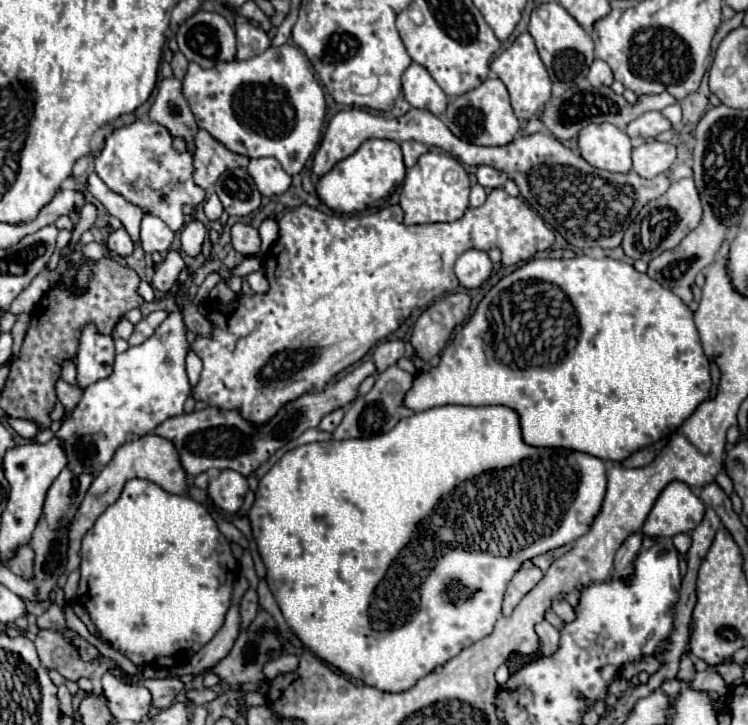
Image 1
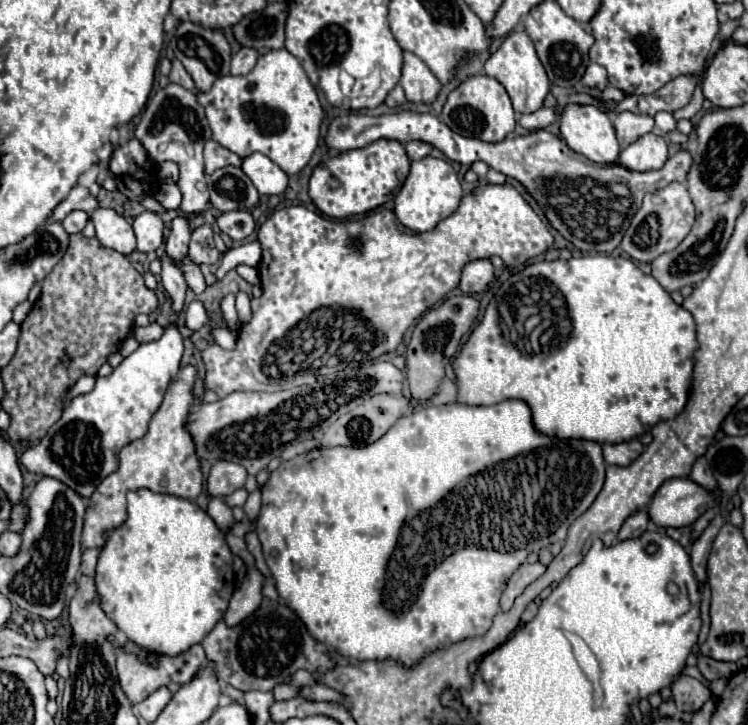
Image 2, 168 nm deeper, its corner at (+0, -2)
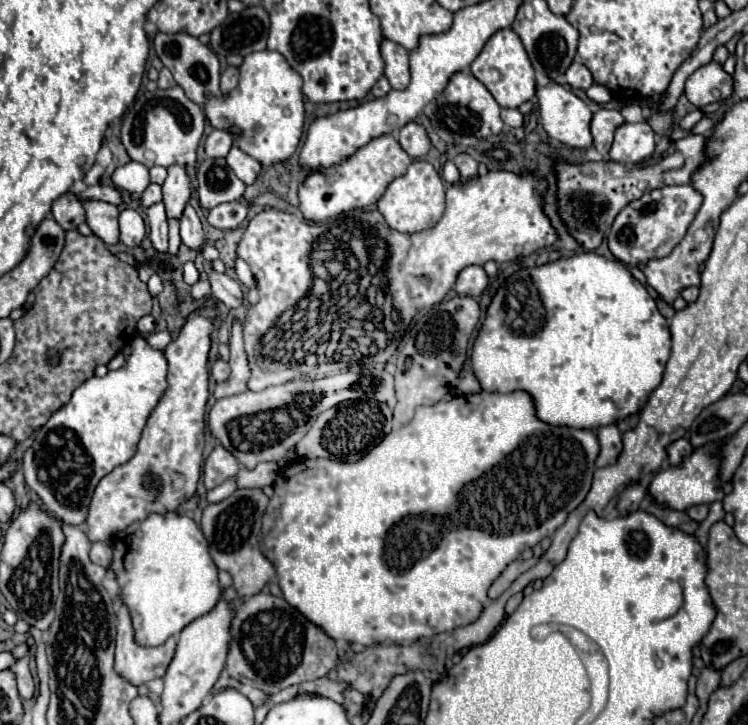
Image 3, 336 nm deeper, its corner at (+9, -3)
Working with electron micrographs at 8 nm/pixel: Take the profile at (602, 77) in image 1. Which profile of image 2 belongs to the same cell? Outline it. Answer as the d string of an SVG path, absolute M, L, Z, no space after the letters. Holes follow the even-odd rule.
M590 63L586 73L582 75L582 85L586 87L596 87L596 89L604 89L608 87L608 75L606 75L606 69L600 67L598 63Z

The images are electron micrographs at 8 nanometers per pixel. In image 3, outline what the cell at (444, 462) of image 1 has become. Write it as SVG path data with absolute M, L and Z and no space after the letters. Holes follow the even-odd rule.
M477 392L477 394L465 394L465 396L455 396L451 400L441 400L433 406L425 406L425 408L417 408L415 416L411 422L395 428L393 432L389 432L375 448L371 448L361 460L357 462L341 462L341 460L329 460L329 458L315 458L315 460L309 460L309 458L301 458L301 460L295 460L295 462L289 462L285 468L279 470L275 482L273 482L273 496L269 498L269 506L265 510L265 516L263 516L263 540L261 540L261 550L265 554L265 558L275 566L277 570L277 578L279 578L279 588L283 592L283 598L293 606L297 608L309 622L313 622L315 626L319 626L327 636L331 636L333 640L347 640L351 644L363 644L363 646L371 646L371 644L383 644L385 640L391 640L391 642L413 642L413 640L419 640L423 636L433 636L433 634L443 634L443 632L451 632L455 628L461 628L461 626L467 626L467 624L473 624L481 612L483 612L483 606L487 602L487 590L489 586L499 578L499 574L507 568L507 564L511 564L513 560L517 560L521 556L523 550L527 548L533 548L541 538L545 536L551 536L565 520L567 516L585 500L589 488L591 488L591 480L593 480L593 472L595 472L595 458L599 454L599 444L597 444L597 436L593 430L577 430L577 428L557 428L557 426L549 426L545 422L541 422L537 416L535 416L535 408L533 408L533 400L527 392L509 392L509 394L489 394L489 392Z

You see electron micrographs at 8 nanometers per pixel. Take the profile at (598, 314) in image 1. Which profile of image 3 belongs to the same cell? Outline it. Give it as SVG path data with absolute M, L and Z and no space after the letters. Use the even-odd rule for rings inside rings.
M583 252L583 254L571 256L571 258L559 258L555 262L547 262L543 266L523 268L523 270L515 272L497 290L497 294L493 296L493 300L487 308L483 326L477 334L477 340L471 350L471 370L485 392L499 392L499 394L515 392L515 390L529 392L535 402L537 418L541 422L547 422L551 426L571 426L571 428L581 428L581 430L597 430L601 426L617 424L617 422L637 414L645 406L645 400L649 400L653 388L657 388L657 384L661 384L661 380L663 380L669 352L671 352L671 330L669 330L665 316L661 316L655 300L651 298L647 286L643 286L639 280L635 280L631 276L631 272L619 260L605 258L595 252Z

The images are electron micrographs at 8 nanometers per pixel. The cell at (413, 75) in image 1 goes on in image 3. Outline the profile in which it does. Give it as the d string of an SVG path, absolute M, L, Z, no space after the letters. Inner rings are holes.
M391 40L381 42L381 56L385 60L385 76L395 90L403 90L411 82L409 52Z

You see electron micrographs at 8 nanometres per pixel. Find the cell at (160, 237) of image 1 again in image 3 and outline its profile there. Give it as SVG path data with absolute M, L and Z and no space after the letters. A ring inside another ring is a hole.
M131 208L119 214L119 228L121 228L121 242L129 248L137 248L143 242L147 232L143 218Z

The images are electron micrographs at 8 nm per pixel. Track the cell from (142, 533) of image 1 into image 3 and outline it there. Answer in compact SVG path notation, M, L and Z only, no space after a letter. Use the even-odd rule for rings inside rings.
M179 512L165 514L149 514L145 520L137 520L125 528L125 534L113 540L113 558L107 566L119 584L117 598L129 608L135 642L139 646L157 648L165 644L167 638L177 636L187 624L197 620L199 616L211 612L221 598L221 586L217 578L217 566L209 554L207 540L199 528L199 524Z

